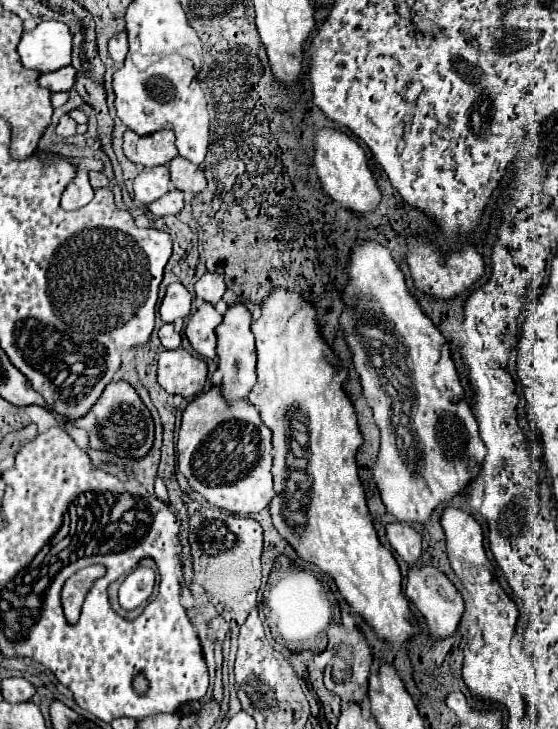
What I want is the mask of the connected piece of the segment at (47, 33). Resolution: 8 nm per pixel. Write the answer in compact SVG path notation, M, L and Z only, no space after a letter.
M42 22L34 30L24 32L18 44L20 62L36 72L54 72L70 64L72 36L62 22Z

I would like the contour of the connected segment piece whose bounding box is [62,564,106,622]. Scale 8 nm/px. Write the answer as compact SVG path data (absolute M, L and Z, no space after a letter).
M92 564L88 568L78 570L76 574L72 574L62 590L62 606L64 606L64 614L68 618L68 622L76 622L80 616L80 608L82 602L86 598L88 588L92 586L92 582L100 576L106 574L106 566L102 564Z

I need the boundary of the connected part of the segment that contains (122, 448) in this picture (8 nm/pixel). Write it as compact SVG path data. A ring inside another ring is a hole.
M124 380L110 382L106 390L102 392L100 400L96 402L96 406L92 408L92 412L88 412L84 418L72 424L88 432L90 446L94 450L114 452L116 456L128 458L128 460L138 460L138 458L148 456L154 444L154 422L152 422L150 410L142 404L136 390Z

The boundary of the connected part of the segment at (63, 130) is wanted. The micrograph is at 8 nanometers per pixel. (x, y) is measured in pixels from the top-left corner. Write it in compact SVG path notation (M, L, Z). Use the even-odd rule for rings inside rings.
M64 114L64 116L60 118L60 122L58 122L58 126L56 126L54 132L56 132L58 136L62 136L62 138L68 138L68 136L76 134L76 122Z

